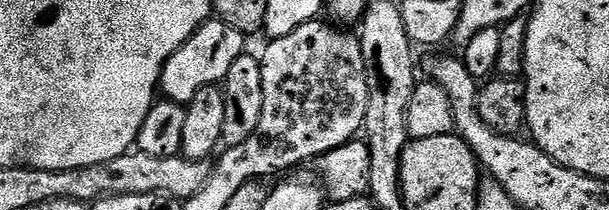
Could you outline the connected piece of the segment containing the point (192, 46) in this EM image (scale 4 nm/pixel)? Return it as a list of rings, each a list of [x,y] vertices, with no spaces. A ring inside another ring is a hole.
[[[217,17],[209,18],[166,61],[160,74],[159,94],[171,103],[187,105],[194,101],[194,97],[198,97],[202,89],[223,84],[226,73],[230,73],[230,65],[234,65],[234,61],[245,54],[244,43],[246,37],[243,33]]]

